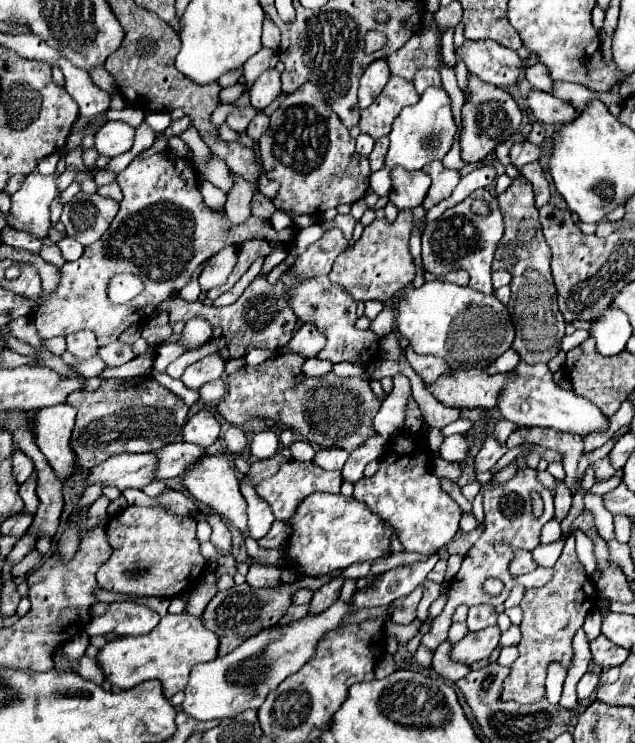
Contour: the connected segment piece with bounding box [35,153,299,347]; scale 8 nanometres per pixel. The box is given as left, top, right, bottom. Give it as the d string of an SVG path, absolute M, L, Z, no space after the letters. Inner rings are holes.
M156 153L149 158L134 159L117 175L116 180L123 194L117 217L113 219L109 229L103 233L103 237L95 241L95 245L89 245L77 261L69 261L63 265L63 277L61 277L61 285L57 293L43 299L35 313L35 327L43 339L51 339L57 335L71 335L77 329L91 329L97 337L99 347L109 345L115 339L119 339L119 335L127 327L143 325L145 323L143 319L149 319L153 315L155 305L163 303L165 299L169 299L171 293L175 293L175 289L181 289L187 281L191 281L193 271L225 245L231 243L239 249L239 261L237 261L237 281L239 281L241 275L251 267L251 263L257 257L271 255L279 247L279 243L285 245L293 241L295 233L299 231L299 227L295 225L283 231L275 231L271 225L267 225L263 219L257 219L257 217L249 217L249 221L243 225L231 225L225 213L213 213L205 207L201 191L197 187L197 173L191 161L187 163L185 159L173 153ZM119 273L137 275L145 285L139 297L131 299L125 305L115 305L107 297L107 283L113 275L119 275Z

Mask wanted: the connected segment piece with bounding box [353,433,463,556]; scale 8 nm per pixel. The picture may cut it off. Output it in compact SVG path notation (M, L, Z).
M399 433L391 439L387 453L379 461L379 471L373 477L363 477L355 483L353 497L365 501L369 509L385 523L395 527L395 533L405 551L431 556L447 545L461 521L461 507L441 489L441 481L431 473L431 451L423 435Z

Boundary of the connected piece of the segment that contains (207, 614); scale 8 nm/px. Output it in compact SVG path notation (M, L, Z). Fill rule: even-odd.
M325 575L325 579L323 577L303 577L303 579L293 581L293 583L279 583L277 587L263 587L263 589L253 589L249 583L243 583L243 585L235 585L231 589L227 589L227 591L219 591L209 601L209 605L205 607L205 611L201 615L203 625L219 637L217 655L227 655L237 645L241 645L245 639L257 635L263 629L269 629L271 625L277 625L279 619L287 613L293 595L299 589L315 591L315 589L319 589L319 585L327 583L331 579L333 577L329 577L329 575Z

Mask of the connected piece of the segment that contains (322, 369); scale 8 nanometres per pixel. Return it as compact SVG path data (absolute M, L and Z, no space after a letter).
M316 357L306 359L303 364L303 372L308 377L322 377L332 370L333 364L329 360L320 360Z

